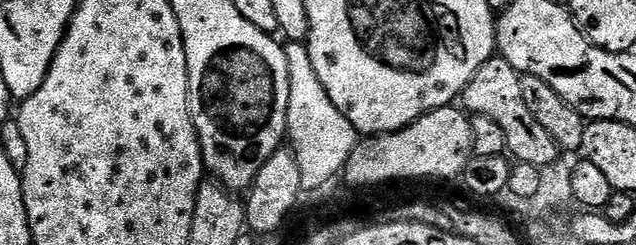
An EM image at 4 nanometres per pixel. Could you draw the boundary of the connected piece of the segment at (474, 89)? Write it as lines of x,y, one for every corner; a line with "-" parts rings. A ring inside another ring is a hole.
493,55
465,87
462,105
469,114
486,115
486,119
494,119
494,123
502,127
502,135
506,135
508,144
507,152
517,162
525,161
531,165
547,167
562,157
562,150
554,143
549,132
540,126
538,119
530,115
530,107
526,107
526,99
522,99
520,79
521,74
517,73
514,67
510,67
510,63
506,63
504,57

